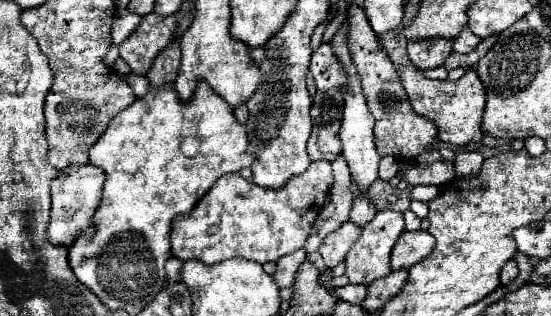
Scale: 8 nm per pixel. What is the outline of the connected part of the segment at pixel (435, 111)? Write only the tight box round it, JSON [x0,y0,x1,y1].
[398,65,486,147]

